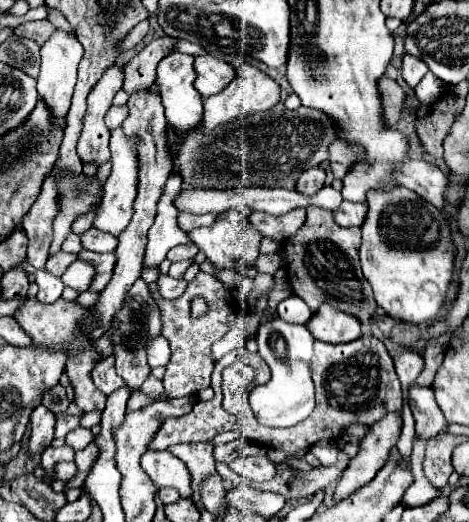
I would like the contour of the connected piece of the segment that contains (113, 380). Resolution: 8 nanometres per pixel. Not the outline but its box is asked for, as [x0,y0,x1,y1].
[93,355,123,395]

